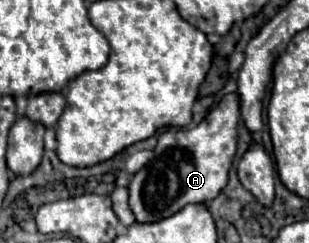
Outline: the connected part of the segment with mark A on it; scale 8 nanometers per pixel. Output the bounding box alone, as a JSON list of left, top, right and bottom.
[130,93,240,223]

